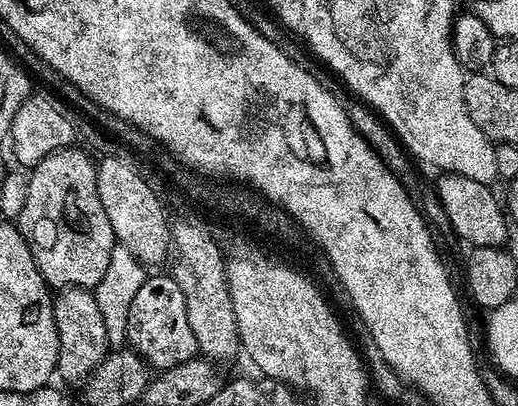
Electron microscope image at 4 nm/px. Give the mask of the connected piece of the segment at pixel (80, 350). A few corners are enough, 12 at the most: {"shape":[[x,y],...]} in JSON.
{"shape":[[96,293],[53,294],[56,373],[82,383],[109,346]]}

